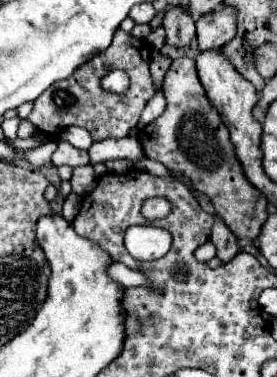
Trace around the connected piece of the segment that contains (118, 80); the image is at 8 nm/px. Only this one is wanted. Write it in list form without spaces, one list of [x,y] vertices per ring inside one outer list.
[[[113,70],[101,80],[101,86],[113,94],[125,94],[129,90],[129,78],[123,70]]]

